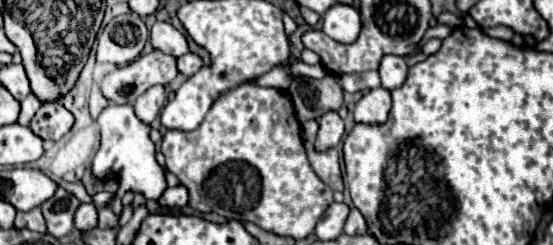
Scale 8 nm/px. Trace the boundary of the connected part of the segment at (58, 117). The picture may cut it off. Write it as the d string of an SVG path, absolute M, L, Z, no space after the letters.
M50 100L38 108L30 128L42 140L60 140L72 128L72 124L74 116L58 100Z

